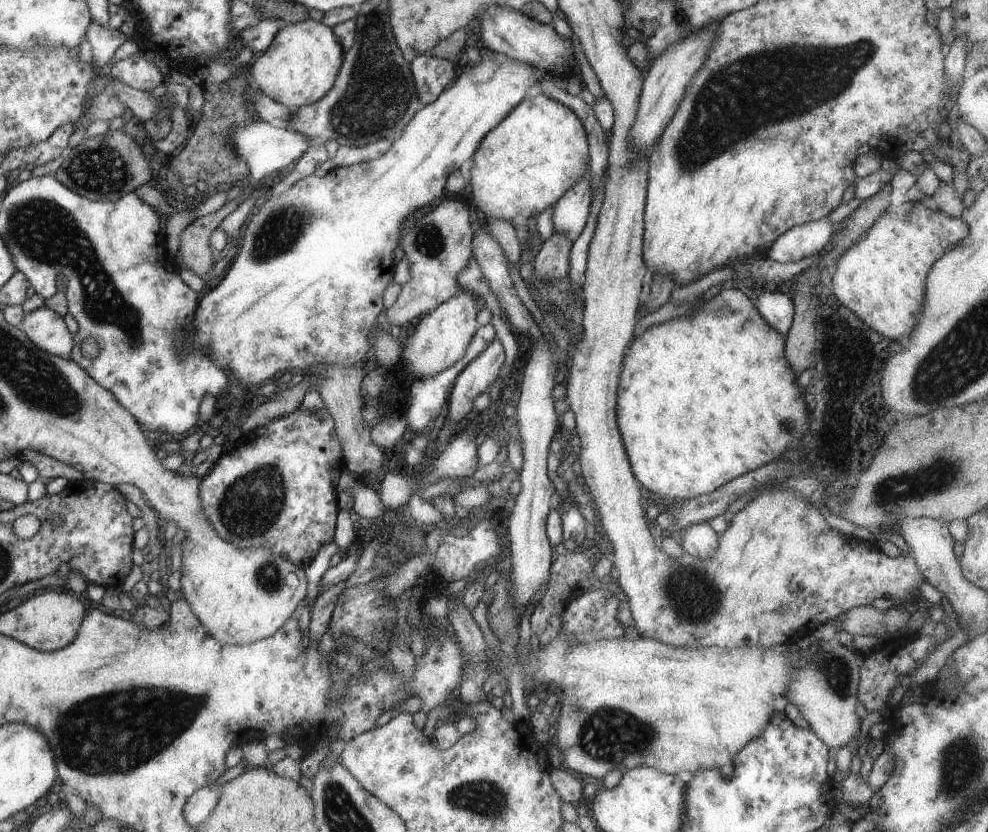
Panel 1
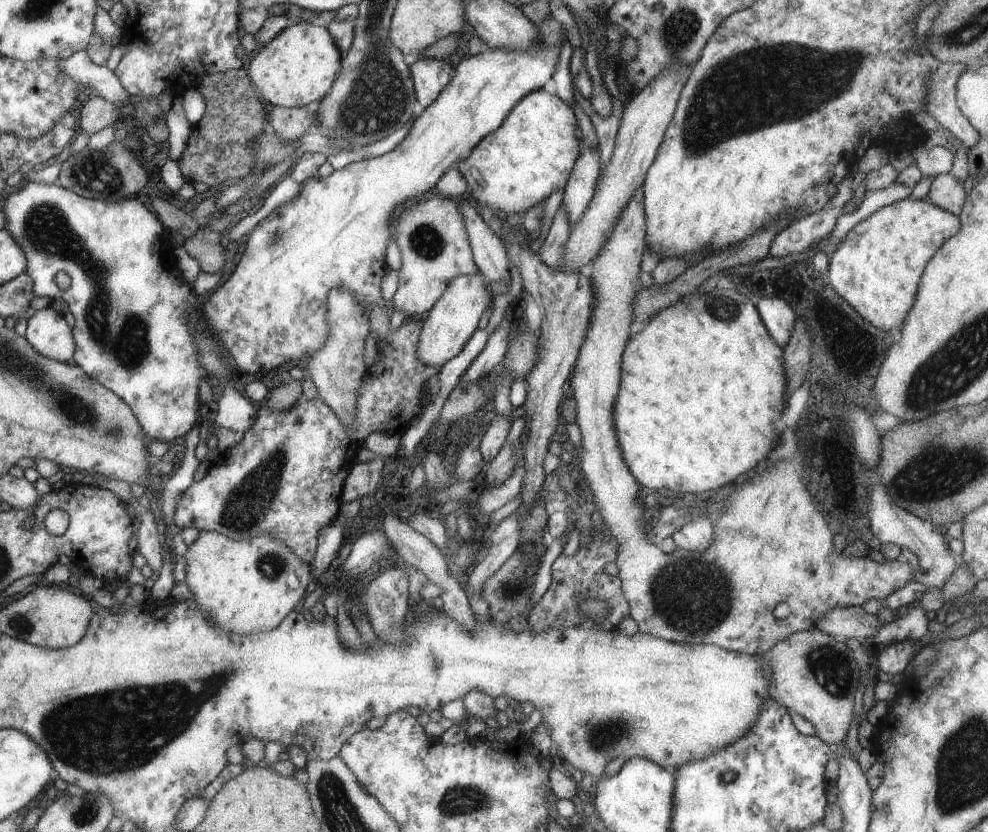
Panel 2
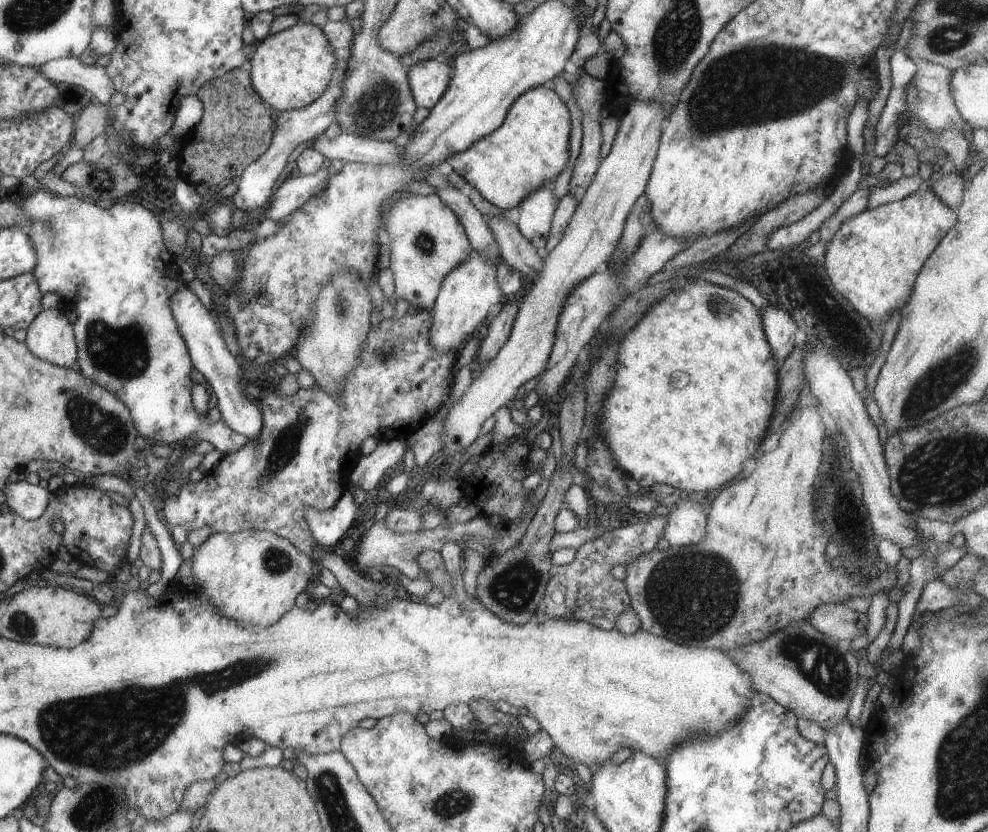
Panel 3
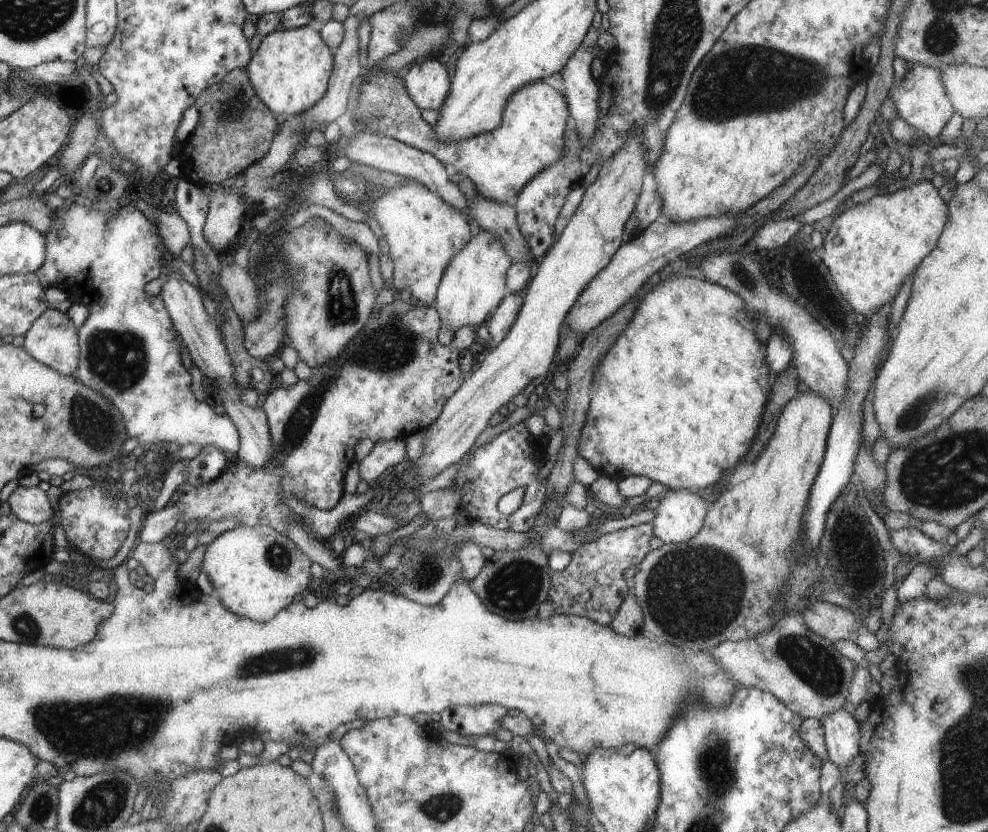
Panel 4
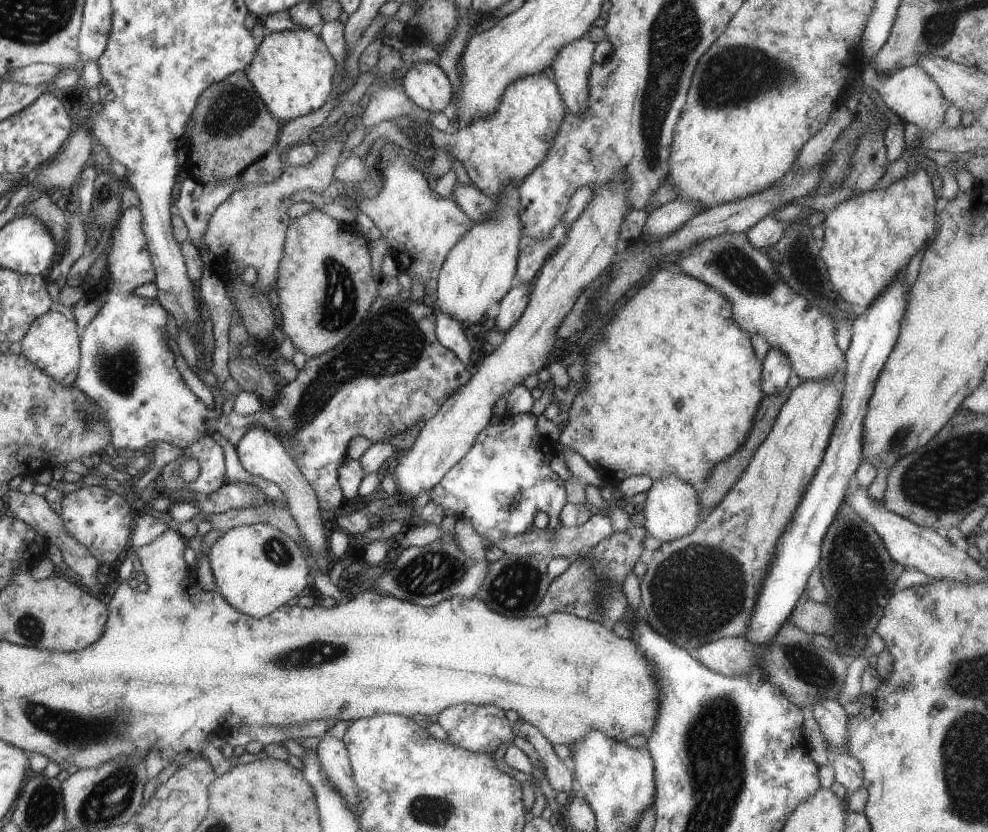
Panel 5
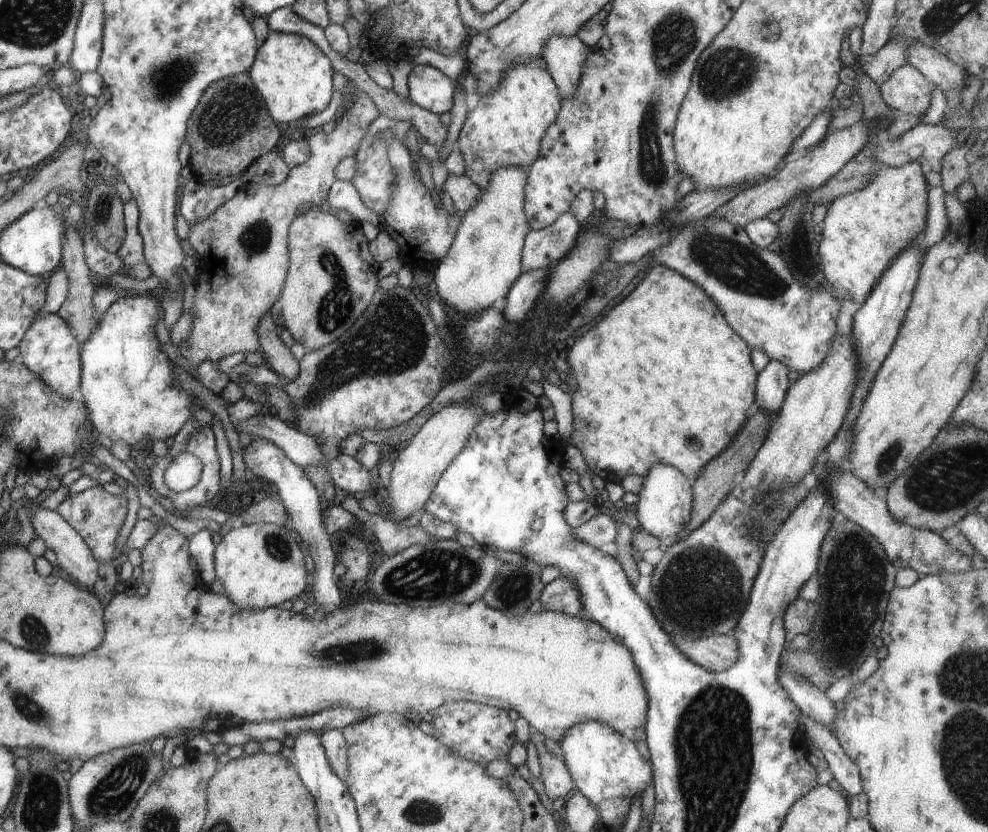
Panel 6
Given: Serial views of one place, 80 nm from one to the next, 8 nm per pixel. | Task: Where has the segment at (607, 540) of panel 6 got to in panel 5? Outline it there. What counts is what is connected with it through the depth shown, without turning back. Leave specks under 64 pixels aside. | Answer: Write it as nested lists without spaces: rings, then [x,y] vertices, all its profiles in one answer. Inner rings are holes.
[[[602,514],[592,515],[588,522],[577,527],[560,527],[559,529],[549,529],[534,527],[524,534],[517,534],[515,537],[508,537],[497,542],[497,547],[506,554],[518,556],[536,556],[537,559],[543,560],[548,564],[554,557],[569,557],[580,553],[584,549],[593,547],[596,543],[604,540],[614,532],[613,524],[607,516]]]

